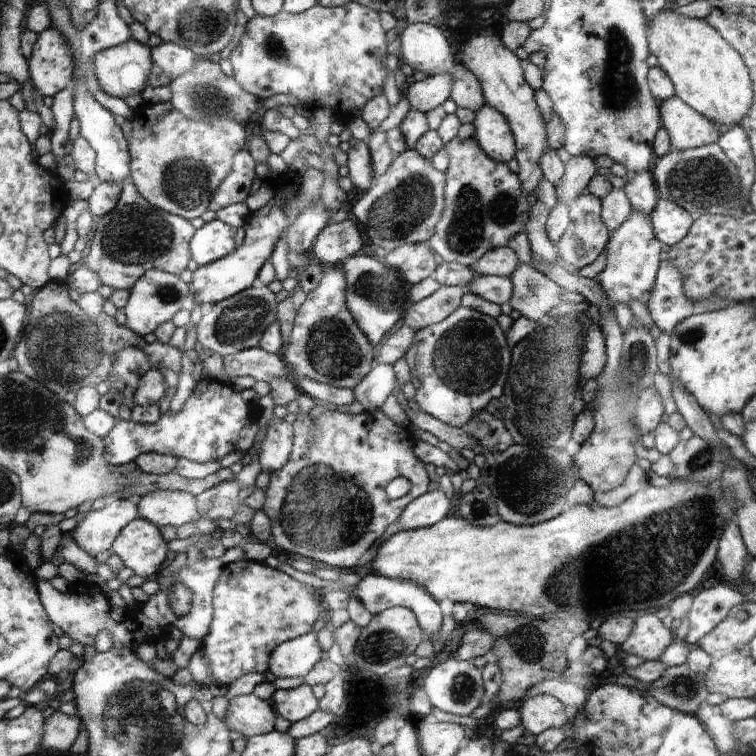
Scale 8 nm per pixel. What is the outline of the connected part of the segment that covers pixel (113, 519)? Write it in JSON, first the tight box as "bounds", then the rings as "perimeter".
{"bounds":[77,497,138,556],"perimeter":[[[111,497],[105,506],[84,515],[77,524],[77,544],[90,556],[109,551],[118,533],[126,524],[137,517],[138,507],[135,499]]]}

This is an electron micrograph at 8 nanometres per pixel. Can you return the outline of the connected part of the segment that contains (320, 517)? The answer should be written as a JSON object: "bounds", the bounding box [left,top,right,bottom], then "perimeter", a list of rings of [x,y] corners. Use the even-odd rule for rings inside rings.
{"bounds":[262,407,430,572],"perimeter":[[[330,407],[314,420],[308,412],[301,411],[292,426],[294,438],[290,458],[280,470],[272,472],[264,494],[262,510],[271,520],[271,543],[278,553],[301,554],[343,572],[354,570],[360,557],[382,538],[386,528],[399,519],[420,494],[428,492],[430,482],[424,464],[414,456],[414,444],[406,427],[396,426],[381,410],[352,414]],[[314,430],[319,430],[320,434],[314,436]],[[398,477],[410,481],[410,492],[402,498],[390,500],[384,488]]]}

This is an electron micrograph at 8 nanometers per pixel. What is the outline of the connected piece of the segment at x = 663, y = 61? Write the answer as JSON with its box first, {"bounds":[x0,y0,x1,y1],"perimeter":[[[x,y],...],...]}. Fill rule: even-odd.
{"bounds":[650,5,755,130],"perimeter":[[[670,5],[661,9],[652,19],[650,33],[651,52],[658,59],[658,66],[670,77],[675,95],[689,104],[696,112],[708,117],[722,130],[739,125],[751,110],[755,92],[751,84],[750,72],[743,58],[708,24],[705,19],[690,19],[678,14]]]}

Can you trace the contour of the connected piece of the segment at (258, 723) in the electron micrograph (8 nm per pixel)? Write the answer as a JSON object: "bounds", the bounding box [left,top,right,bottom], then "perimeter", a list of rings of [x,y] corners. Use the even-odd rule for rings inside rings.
{"bounds":[223,693,276,739],"perimeter":[[[250,693],[228,699],[223,721],[230,731],[238,732],[240,737],[249,739],[254,735],[274,731],[276,716],[271,701]]]}

